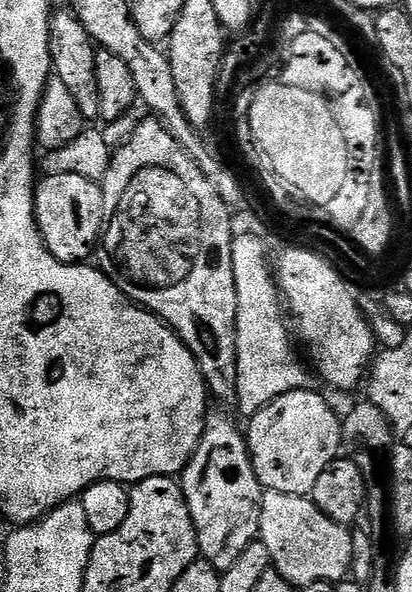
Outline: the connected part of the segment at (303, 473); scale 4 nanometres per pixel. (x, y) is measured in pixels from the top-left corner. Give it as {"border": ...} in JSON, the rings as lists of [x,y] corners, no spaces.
{"border":[[[309,387],[297,388],[295,392],[284,394],[272,403],[265,404],[259,412],[249,417],[246,443],[250,445],[250,460],[258,475],[258,481],[267,492],[310,496],[320,474],[328,470],[334,460],[339,459],[338,447],[343,447],[342,420],[334,413],[334,408],[318,392],[310,392]]]}

